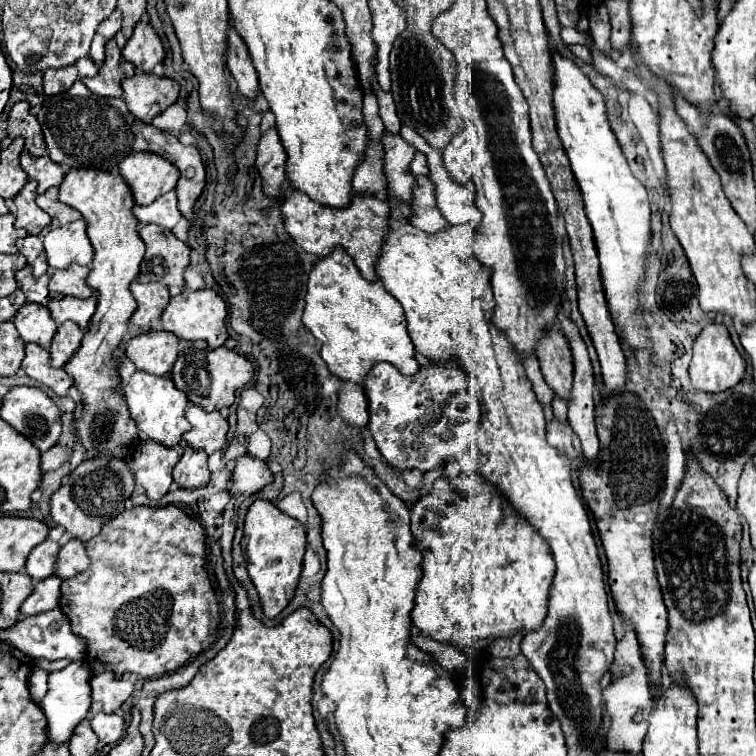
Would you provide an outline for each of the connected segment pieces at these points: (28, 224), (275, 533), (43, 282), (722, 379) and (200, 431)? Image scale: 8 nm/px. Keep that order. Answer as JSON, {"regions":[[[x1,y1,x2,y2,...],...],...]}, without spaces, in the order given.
{"regions":[[[29,180,25,184,25,188,15,196,15,206,17,206,17,220,15,220,15,228,25,228,29,234,39,234,45,226,51,224,51,216,47,212,43,212,35,198,37,198,37,182]],[[257,498,249,506,245,518,245,542,247,542,245,550,247,550,249,578,259,592,263,614,267,618,275,618,293,598,301,576,301,564,307,546,305,526,299,520,283,514,273,502]],[[25,266,15,274,15,280,17,280,19,288,23,290,23,294,27,296,29,302,37,302,37,304,43,304,43,306,49,304,51,296,49,296,49,290,47,290,47,284,49,284,47,274,43,274,41,278,35,278,31,274,31,268]],[[713,322,699,332,693,344,693,360,691,360,689,374,691,374,693,386,703,392,723,392,727,388,733,388,737,380,741,380,741,376,745,374,745,360,733,346,731,336,723,324]],[[189,406,185,416,193,428,183,436,183,440,187,440,193,448,213,454,225,446,229,424,221,412,205,412,201,406]]]}

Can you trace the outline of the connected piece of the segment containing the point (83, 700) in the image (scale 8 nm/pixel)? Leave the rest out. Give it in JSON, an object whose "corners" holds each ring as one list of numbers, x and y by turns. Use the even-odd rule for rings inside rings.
{"corners":[[71,662,67,668,51,672,47,682,49,690,41,700,41,708,49,722,49,738,53,742,69,742,75,726,85,720,89,706,91,706,91,688,89,688,89,666,85,662]]}

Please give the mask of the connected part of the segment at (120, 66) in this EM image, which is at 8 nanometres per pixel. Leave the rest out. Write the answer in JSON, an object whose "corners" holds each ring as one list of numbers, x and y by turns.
{"corners":[[115,40,107,42,107,58,103,66,99,68,99,74,93,78,81,80,91,92,97,92,97,96,121,96,121,80,133,76,135,66,127,62,121,56,121,48]]}

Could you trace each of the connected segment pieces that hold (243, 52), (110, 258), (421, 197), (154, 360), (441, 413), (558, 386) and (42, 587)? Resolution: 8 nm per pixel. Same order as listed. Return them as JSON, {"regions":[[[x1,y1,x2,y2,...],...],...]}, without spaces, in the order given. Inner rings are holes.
{"regions":[[[229,28,229,54,227,54,227,60,229,60,231,76,235,78,235,82,239,86,239,92,245,98,255,100,259,96,259,78,257,78,257,72,251,64,251,56,247,52,245,42,241,40,241,36,233,28]],[[71,168,59,186,59,200,83,214,83,220,87,222,87,236,95,250,93,270,87,284,95,290,97,310,81,348,67,362,69,366,65,366,83,398,83,418,75,422,75,432,89,450,89,458,107,452,115,458,125,458,133,452,133,444,139,440,139,430,127,412,121,380,117,378,117,350,127,332,127,322,135,312,135,298,129,292,129,284,139,274,139,264,145,254,145,242,137,234,137,218,131,212,135,204,133,194,123,176,115,172]],[[417,176,419,188,415,190,415,198,413,198,413,218,411,224,415,228,421,228,423,232,437,232,437,230,445,230,449,226,449,222,445,222,441,210,437,208,437,200,435,200,435,184,425,178,425,176]],[[151,330,131,338,125,344,125,356,137,370,161,376,171,372,177,360,177,342,179,338,167,330]],[[381,362,375,364,365,378,365,392,371,416,369,430,389,466,397,470,417,468,429,472,447,460,461,460,465,456,469,436,481,412,469,390,469,376,465,376,457,362,447,362,443,366,429,364,409,378,393,364]],[[557,326,545,332,545,340,537,344,535,356,539,360,545,382,553,388,555,394,559,394,563,400,569,400,573,384,573,362,571,362,569,344]],[[49,576,41,582,35,584,33,594,23,602,21,606,21,614,23,616,33,616,39,612,47,612,59,606,59,598,61,598,61,578,59,576]]]}

